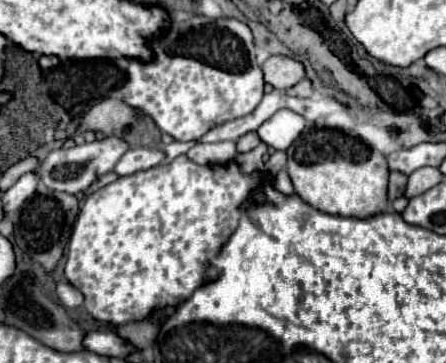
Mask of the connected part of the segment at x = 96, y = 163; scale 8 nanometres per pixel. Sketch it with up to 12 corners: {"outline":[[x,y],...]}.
{"outline":[[117,137],[53,149],[41,163],[45,187],[85,191],[113,171],[127,143]]}

